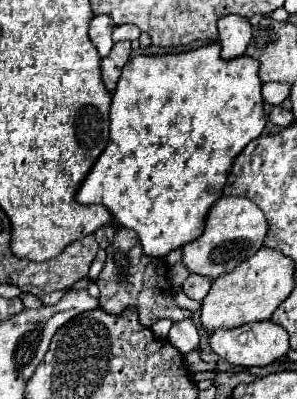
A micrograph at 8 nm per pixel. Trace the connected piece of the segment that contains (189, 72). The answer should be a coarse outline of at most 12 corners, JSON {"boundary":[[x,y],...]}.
{"boundary":[[131,58],[77,202],[165,258],[265,128],[259,62]]}

